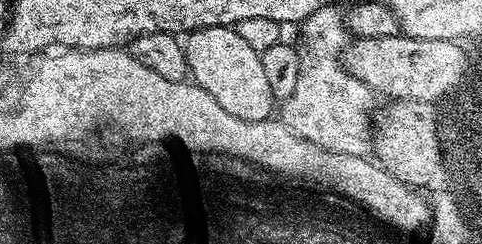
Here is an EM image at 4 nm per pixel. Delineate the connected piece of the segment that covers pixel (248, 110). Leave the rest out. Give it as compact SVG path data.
M207 27L191 32L187 39L183 46L184 55L189 74L197 86L210 90L214 100L242 120L260 121L273 116L276 100L262 67L260 53L250 48L235 28Z

